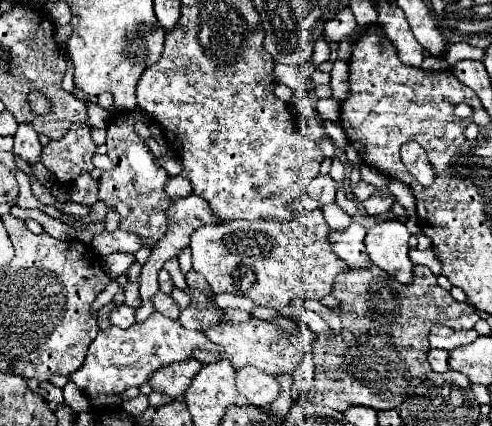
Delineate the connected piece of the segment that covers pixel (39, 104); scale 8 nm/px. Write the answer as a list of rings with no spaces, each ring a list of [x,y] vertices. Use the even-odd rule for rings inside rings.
[[[31,91],[27,99],[29,99],[29,105],[31,105],[31,111],[33,111],[33,113],[37,113],[37,115],[45,115],[45,113],[51,113],[51,105],[49,105],[49,99],[47,99],[43,93]]]

